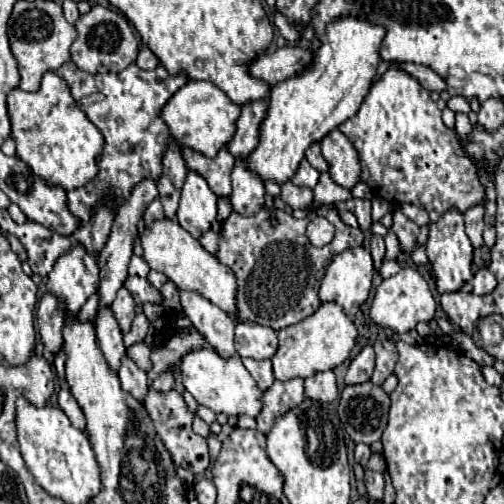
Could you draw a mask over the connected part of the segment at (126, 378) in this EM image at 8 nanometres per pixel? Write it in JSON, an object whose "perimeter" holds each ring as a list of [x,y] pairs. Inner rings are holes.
{"perimeter":[[[125,355],[121,359],[121,367],[119,367],[119,379],[121,379],[121,387],[131,393],[135,399],[143,401],[145,399],[145,391],[147,391],[147,375],[145,371],[141,371],[135,361]]]}

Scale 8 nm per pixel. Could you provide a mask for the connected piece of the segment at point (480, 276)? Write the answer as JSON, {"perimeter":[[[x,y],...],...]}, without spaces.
{"perimeter":[[[479,269],[473,277],[473,293],[487,295],[497,287],[497,279],[489,269]]]}

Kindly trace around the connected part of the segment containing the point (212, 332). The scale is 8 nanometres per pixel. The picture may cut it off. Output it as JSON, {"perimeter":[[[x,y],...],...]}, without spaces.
{"perimeter":[[[179,289],[179,301],[183,313],[191,319],[197,331],[203,333],[209,345],[223,357],[233,355],[235,321],[217,305],[207,301],[201,293]]]}

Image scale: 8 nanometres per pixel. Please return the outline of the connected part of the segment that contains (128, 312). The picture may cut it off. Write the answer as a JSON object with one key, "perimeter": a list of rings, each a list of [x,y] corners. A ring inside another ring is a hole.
{"perimeter":[[[121,287],[121,289],[117,291],[115,301],[111,303],[113,313],[117,315],[117,321],[119,321],[119,327],[121,327],[123,333],[129,331],[129,327],[131,327],[131,321],[133,321],[133,317],[135,317],[135,305],[137,305],[137,303],[133,301],[131,293],[127,291],[127,287]]]}

